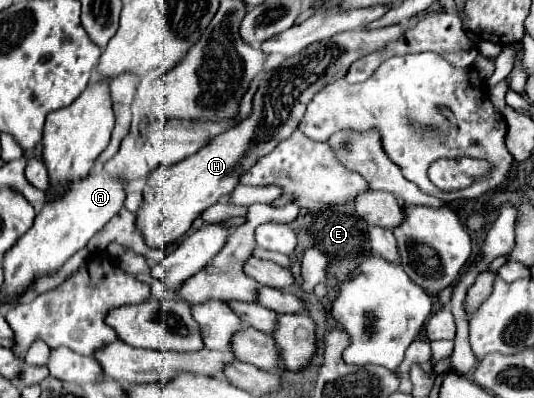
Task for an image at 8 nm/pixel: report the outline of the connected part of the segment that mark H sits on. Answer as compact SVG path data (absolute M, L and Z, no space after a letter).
M395 24L377 30L365 28L341 32L329 40L307 46L297 56L291 56L287 60L289 66L283 66L275 72L267 72L255 92L253 112L249 118L209 140L197 154L173 166L157 168L149 176L149 182L143 190L143 204L137 216L137 224L145 236L145 242L151 248L165 248L177 238L181 238L203 210L217 204L219 198L225 200L225 196L235 190L243 172L251 170L255 166L255 160L263 158L279 142L287 140L291 132L297 130L299 122L303 120L303 112L315 92L319 92L325 84L343 78L349 64L375 50L381 50L389 40L399 38L405 28L407 26Z

